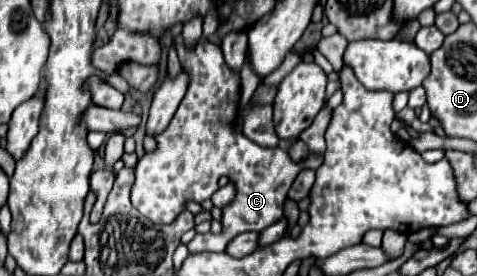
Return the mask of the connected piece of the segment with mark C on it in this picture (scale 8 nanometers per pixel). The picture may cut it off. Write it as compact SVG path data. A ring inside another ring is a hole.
M182 34L173 38L176 42L176 50L181 66L184 66L190 72L190 86L188 92L182 100L182 104L176 110L176 116L172 118L172 122L168 124L168 128L154 136L156 140L156 148L152 152L146 152L142 156L142 160L136 166L136 182L132 188L132 204L134 208L152 220L154 224L172 224L174 218L184 210L186 200L194 200L194 202L202 202L208 200L216 190L218 190L218 180L223 176L228 176L230 182L236 186L236 196L234 196L234 206L236 206L236 216L234 216L234 226L236 232L262 232L264 228L272 226L274 222L278 222L278 218L284 214L284 202L286 202L286 194L294 182L294 178L298 176L298 172L302 170L316 170L322 160L324 160L324 132L330 124L332 118L332 108L322 108L318 112L318 116L314 118L314 122L302 132L302 140L308 146L308 158L302 162L292 162L288 154L284 154L280 148L264 148L258 146L256 142L248 140L242 132L234 130L234 122L238 120L238 108L240 108L240 94L242 94L242 86L240 86L240 74L234 72L232 68L228 68L228 64L224 62L222 50L218 44L200 38L192 48L184 44Z

